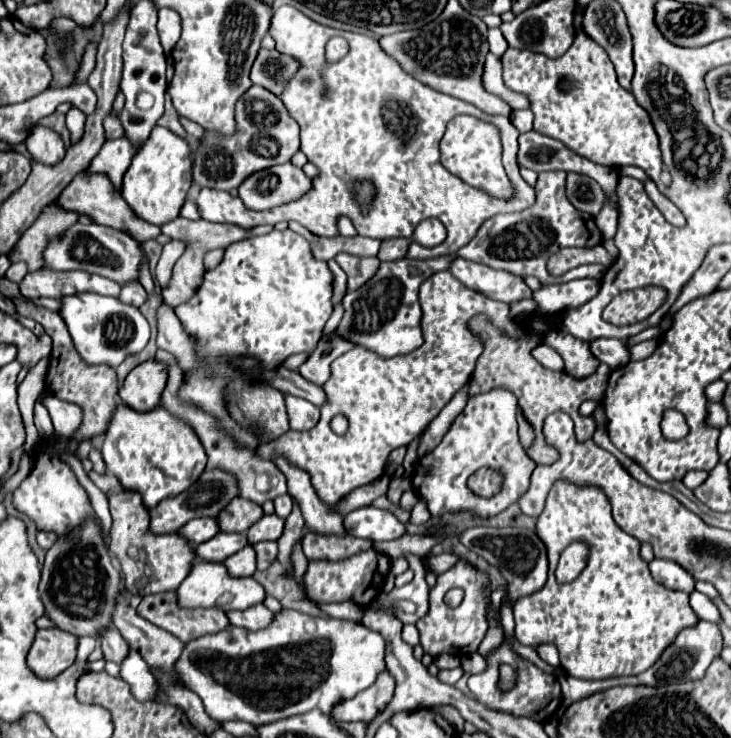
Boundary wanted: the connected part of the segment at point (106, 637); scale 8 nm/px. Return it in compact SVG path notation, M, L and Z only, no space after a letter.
M111 628L111 630L105 630L99 638L101 638L101 648L103 648L103 658L121 666L129 654L129 646L127 642L123 642L121 634L115 628Z

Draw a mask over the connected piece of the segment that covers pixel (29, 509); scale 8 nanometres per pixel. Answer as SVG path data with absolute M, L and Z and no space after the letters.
M47 440L47 452L41 452L33 472L13 492L13 504L17 510L29 514L39 530L53 530L59 536L79 526L79 522L83 522L83 518L91 514L91 502L85 488L79 484L73 470L57 458L53 444L49 440Z

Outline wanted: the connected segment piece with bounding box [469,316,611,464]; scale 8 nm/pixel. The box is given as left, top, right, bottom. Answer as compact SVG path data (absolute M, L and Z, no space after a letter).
M483 316L481 318L473 318L469 322L469 326L473 326L473 332L485 342L485 350L479 356L477 366L475 366L475 372L473 372L473 382L471 382L469 394L473 396L473 394L479 394L479 392L489 392L493 388L505 388L505 390L511 390L517 396L519 406L521 406L525 418L529 418L529 422L535 426L535 446L531 450L527 450L527 454L537 464L553 464L555 458L557 458L557 450L547 444L545 434L543 434L543 420L549 414L553 414L557 410L567 412L573 418L573 422L575 422L575 436L577 436L579 442L589 440L593 436L595 426L597 426L595 420L593 420L593 416L581 416L579 414L581 390L589 390L595 400L601 400L603 398L603 392L605 392L605 384L607 384L609 372L611 372L607 366L601 364L599 370L593 376L576 379L563 374L563 372L553 372L553 370L543 368L531 356L531 348L533 348L533 342L531 340L509 340L499 330L495 330L487 322L487 318L483 318Z

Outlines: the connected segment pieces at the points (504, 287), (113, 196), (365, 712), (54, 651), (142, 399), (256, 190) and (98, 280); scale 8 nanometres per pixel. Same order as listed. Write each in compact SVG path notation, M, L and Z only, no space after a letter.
M455 258L449 272L467 288L481 292L485 296L501 302L517 302L531 298L533 292L523 278L507 274L501 270L491 270L489 266L479 266L461 258Z
M87 168L81 170L73 180L71 186L67 186L63 190L63 194L59 196L59 206L67 208L67 210L79 210L79 214L89 214L93 216L95 222L105 224L105 226L113 226L119 230L125 230L127 234L131 234L137 242L145 242L149 238L157 238L161 234L159 226L151 226L147 222L141 222L141 218L135 218L135 214L131 214L131 208L127 206L127 202L123 202L121 194L115 190L113 182L109 180L107 174L97 172L91 174Z
M389 670L379 672L375 684L359 692L351 700L341 700L333 706L331 718L339 722L371 722L379 712L383 712L395 694L395 678Z
M59 628L39 630L27 654L27 666L39 678L55 678L75 662L75 642L73 634Z
M155 360L139 364L119 388L119 400L135 412L149 412L159 406L159 394L167 382L167 370Z
M287 162L251 174L239 186L239 198L251 210L267 210L301 198L301 194L309 188L311 180L303 174L303 170Z
M37 270L29 272L25 282L19 284L21 292L31 298L61 298L63 294L77 294L79 290L97 290L99 294L119 296L121 284L105 276L91 276L85 270L67 270L67 272L53 272L53 270Z

